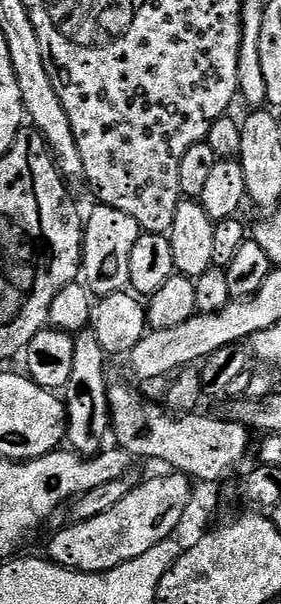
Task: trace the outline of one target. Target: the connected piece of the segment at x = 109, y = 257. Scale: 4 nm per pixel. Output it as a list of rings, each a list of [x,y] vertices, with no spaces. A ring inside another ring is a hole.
[[[102,203],[86,214],[83,227],[83,263],[81,281],[96,298],[122,293],[131,284],[129,258],[133,255],[133,243],[137,243],[141,232],[137,219],[125,215]]]

